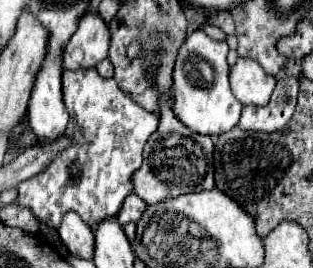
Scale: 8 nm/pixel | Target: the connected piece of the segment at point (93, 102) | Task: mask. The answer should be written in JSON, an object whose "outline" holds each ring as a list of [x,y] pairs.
{"outline":[[[64,69],[62,93],[70,113],[66,135],[74,139],[74,147],[68,147],[66,155],[58,155],[56,163],[46,167],[42,175],[20,183],[18,203],[34,211],[50,227],[58,227],[66,211],[76,211],[94,227],[102,219],[114,217],[124,197],[132,193],[130,175],[142,165],[142,149],[158,127],[158,115],[132,103],[114,79],[100,77],[96,69]]]}

